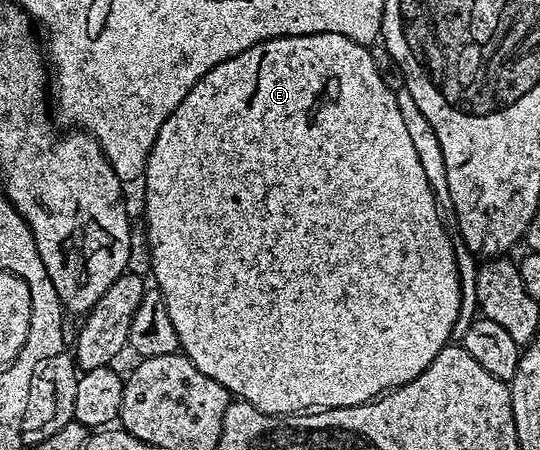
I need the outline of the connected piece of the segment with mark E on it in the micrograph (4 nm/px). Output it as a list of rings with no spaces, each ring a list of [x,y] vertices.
[[[309,33],[299,37],[273,37],[267,41],[256,43],[248,47],[240,55],[212,67],[208,75],[204,75],[180,99],[180,107],[164,119],[160,131],[156,135],[156,143],[152,143],[152,151],[148,155],[148,163],[144,174],[146,181],[146,231],[147,243],[150,250],[150,273],[154,277],[153,284],[161,293],[164,303],[168,307],[168,315],[172,319],[172,327],[176,327],[176,335],[181,352],[204,375],[216,379],[235,398],[247,401],[252,407],[271,415],[293,415],[307,411],[320,409],[343,409],[344,407],[356,407],[366,401],[388,393],[392,389],[399,389],[401,385],[412,383],[416,375],[420,375],[440,355],[444,346],[451,344],[454,337],[454,328],[458,312],[462,306],[462,280],[458,274],[459,254],[454,254],[454,245],[446,234],[444,218],[439,215],[436,207],[436,199],[432,195],[432,187],[428,183],[426,168],[420,163],[420,155],[416,146],[412,143],[412,135],[404,127],[403,117],[397,107],[397,95],[393,88],[386,86],[384,78],[378,74],[378,65],[374,62],[371,50],[367,46],[356,43],[339,33]]]

